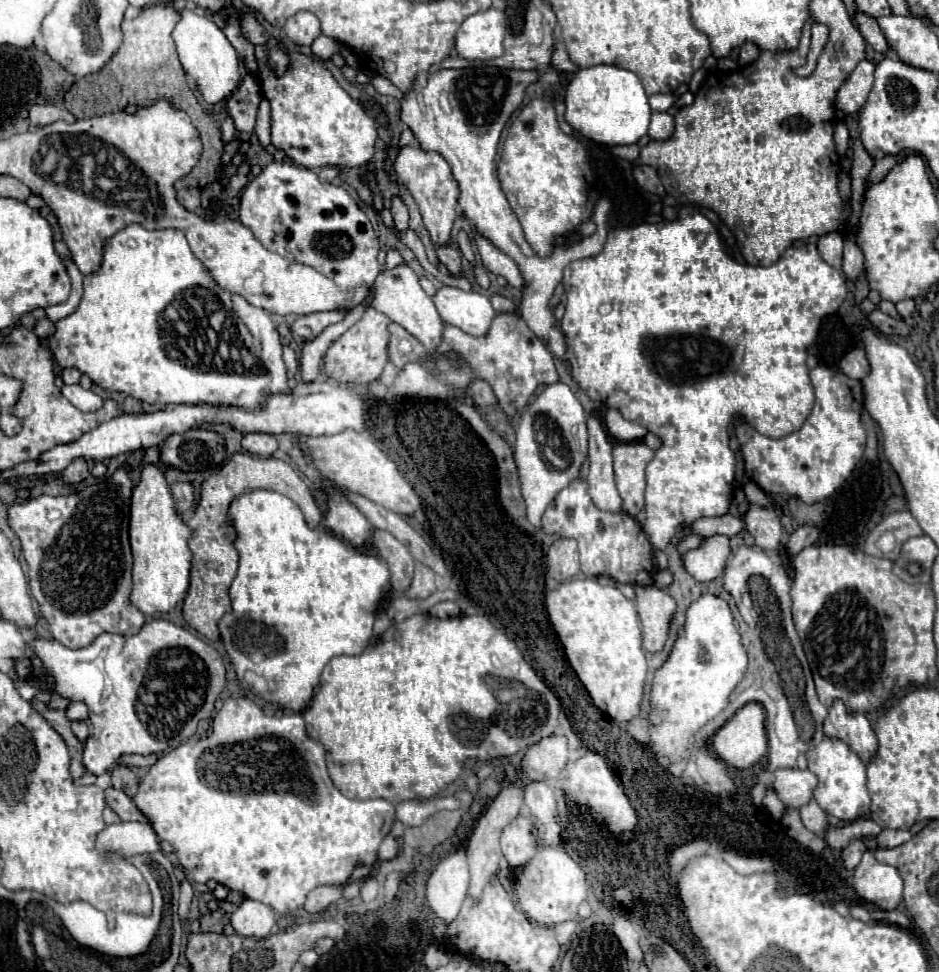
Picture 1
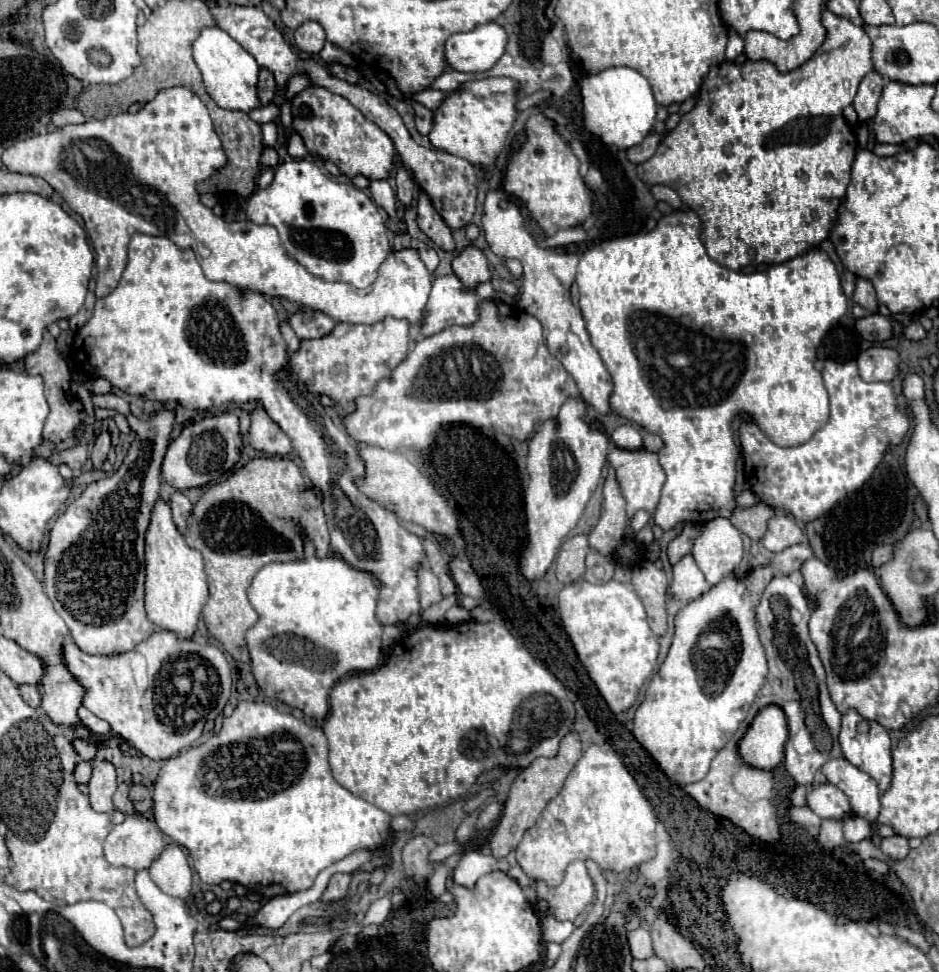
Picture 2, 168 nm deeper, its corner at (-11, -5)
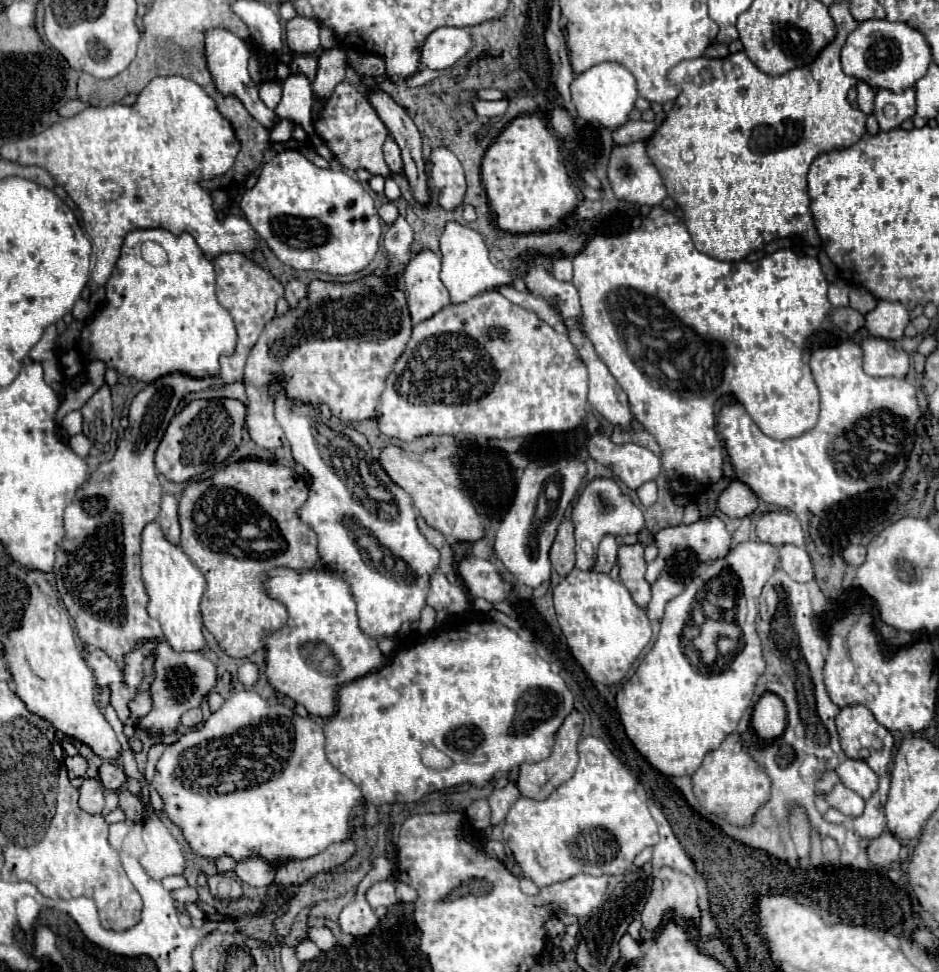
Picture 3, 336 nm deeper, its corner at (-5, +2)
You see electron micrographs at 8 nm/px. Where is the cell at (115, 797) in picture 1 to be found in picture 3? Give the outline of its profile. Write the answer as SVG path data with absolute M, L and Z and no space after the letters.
M103 762L99 766L99 778L101 778L101 784L107 788L107 790L119 790L125 782L125 772L121 766L113 764L113 762Z

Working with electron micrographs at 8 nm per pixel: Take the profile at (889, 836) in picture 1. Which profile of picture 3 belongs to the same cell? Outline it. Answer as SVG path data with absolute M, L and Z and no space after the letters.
M881 834L879 838L871 840L867 846L869 860L879 868L889 868L893 862L899 860L901 844L891 834Z

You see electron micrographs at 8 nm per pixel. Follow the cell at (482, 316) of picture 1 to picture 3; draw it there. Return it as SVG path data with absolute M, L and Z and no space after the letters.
M431 250L417 252L405 266L403 282L413 322L423 322L449 306L449 292L439 280L441 258Z

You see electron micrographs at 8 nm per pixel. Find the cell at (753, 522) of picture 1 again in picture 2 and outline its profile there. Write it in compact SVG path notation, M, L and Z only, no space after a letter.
M775 515L769 519L769 531L761 541L769 551L779 553L791 545L799 545L803 539L805 535L793 519L785 515Z

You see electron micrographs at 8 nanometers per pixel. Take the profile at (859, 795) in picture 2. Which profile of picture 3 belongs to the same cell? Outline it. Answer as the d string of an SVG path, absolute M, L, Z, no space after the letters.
M845 760L839 768L837 774L841 778L841 782L851 788L853 792L857 792L859 796L863 796L865 800L869 800L877 788L879 788L879 778L877 774L867 766L867 762L861 760Z

